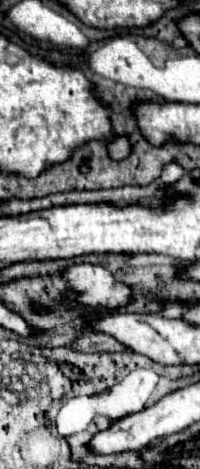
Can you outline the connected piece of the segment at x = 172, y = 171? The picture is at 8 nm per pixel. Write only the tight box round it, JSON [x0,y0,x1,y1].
[160,160,182,184]

